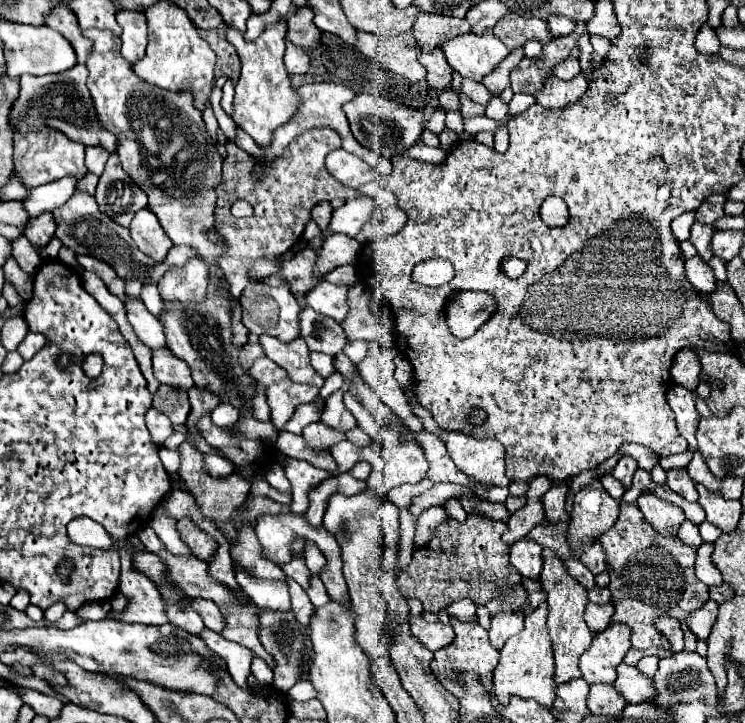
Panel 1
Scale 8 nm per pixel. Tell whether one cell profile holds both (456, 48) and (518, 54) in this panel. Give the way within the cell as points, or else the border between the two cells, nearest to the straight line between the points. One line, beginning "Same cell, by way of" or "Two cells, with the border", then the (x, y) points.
Two cells, with the border (482, 83), (483, 79), (491, 71), (494, 71), (497, 65), (503, 62), (503, 59), (508, 57), (510, 50)

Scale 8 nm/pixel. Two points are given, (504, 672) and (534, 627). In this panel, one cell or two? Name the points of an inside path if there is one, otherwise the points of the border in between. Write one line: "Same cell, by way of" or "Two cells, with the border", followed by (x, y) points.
Same cell, by way of (512, 669), (534, 640)

